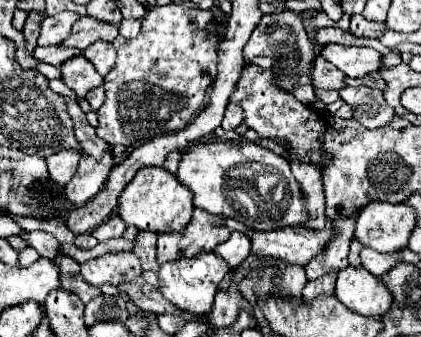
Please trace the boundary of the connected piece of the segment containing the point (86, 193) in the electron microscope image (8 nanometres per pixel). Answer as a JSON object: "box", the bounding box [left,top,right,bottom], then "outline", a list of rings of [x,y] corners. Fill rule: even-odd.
{"box":[62,149,116,205],"outline":[[[110,149],[102,155],[100,161],[88,153],[84,153],[80,159],[76,175],[62,191],[66,201],[70,201],[74,205],[82,205],[88,199],[92,199],[104,187],[106,177],[108,177],[110,169],[114,167],[114,163],[116,163],[116,159],[114,159]]]}

